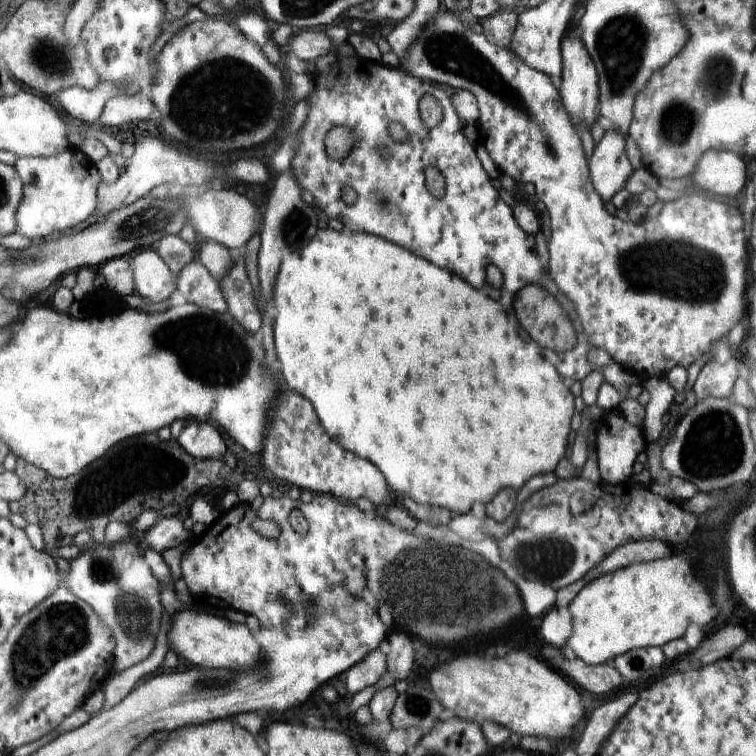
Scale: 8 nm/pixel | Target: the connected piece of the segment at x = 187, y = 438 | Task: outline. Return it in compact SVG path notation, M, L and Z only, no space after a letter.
M191 421L184 426L177 440L190 456L196 458L222 458L228 450L218 429L206 422Z

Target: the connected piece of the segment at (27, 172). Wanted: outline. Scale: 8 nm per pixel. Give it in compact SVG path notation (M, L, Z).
M71 147L56 157L18 157L15 169L24 182L23 200L17 209L17 230L24 238L46 238L88 220L97 205L97 186L102 183L96 163Z

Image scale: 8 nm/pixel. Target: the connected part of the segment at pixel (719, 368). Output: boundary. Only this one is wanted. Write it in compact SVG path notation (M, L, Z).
M732 357L726 364L709 361L701 369L693 386L697 402L706 397L731 398L738 377L738 360Z

